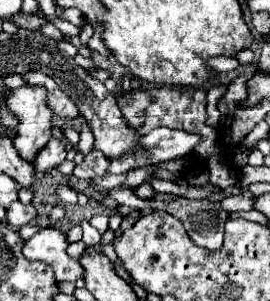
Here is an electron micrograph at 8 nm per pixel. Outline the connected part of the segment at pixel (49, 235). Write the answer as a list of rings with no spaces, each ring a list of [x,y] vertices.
[[[39,228],[39,232],[23,244],[23,256],[27,260],[47,262],[57,280],[79,280],[85,276],[85,268],[79,258],[67,254],[67,234],[57,228]]]

